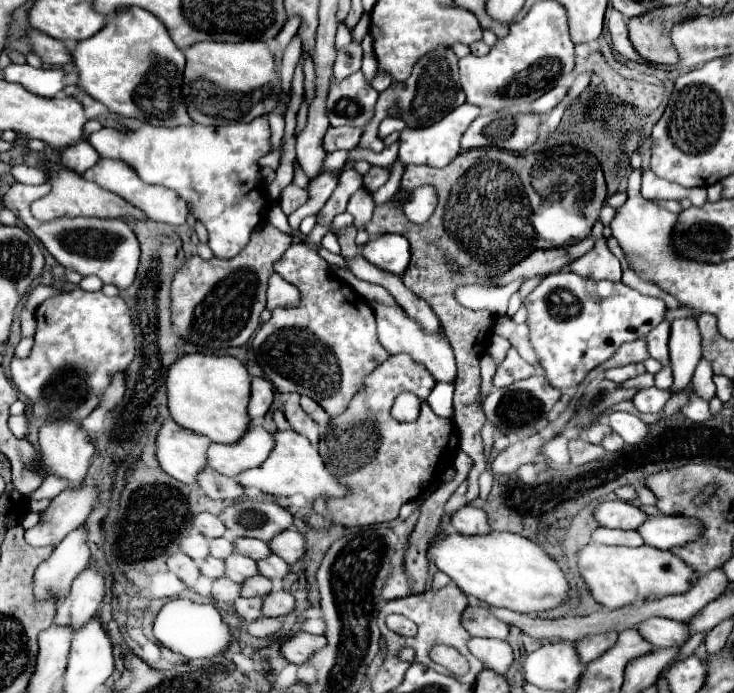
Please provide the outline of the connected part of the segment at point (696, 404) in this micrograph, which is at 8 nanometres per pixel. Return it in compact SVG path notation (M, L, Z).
M687 388L691 392L691 400L689 404L681 410L687 418L695 420L695 422L707 422L711 418L711 412L709 412L709 402L707 400L701 400L691 388Z

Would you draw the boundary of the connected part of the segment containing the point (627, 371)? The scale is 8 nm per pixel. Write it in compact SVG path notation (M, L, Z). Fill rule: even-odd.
M627 364L627 366L619 366L619 368L611 368L605 372L605 378L611 380L611 382L625 382L637 374L643 374L645 372L645 366L643 364Z

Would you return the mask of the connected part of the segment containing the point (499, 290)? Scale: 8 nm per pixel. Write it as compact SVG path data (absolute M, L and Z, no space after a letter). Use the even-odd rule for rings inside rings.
M519 278L507 286L497 286L497 288L485 288L485 286L465 286L457 290L459 302L463 306L473 308L473 310L489 310L497 316L503 316L507 312L507 300L511 298L513 292L521 288L525 278Z

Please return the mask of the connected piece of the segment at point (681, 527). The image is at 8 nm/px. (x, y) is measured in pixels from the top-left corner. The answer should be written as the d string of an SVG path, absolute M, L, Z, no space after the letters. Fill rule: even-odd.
M651 516L637 532L645 538L645 544L669 550L699 540L703 536L703 526L697 518L687 516Z

